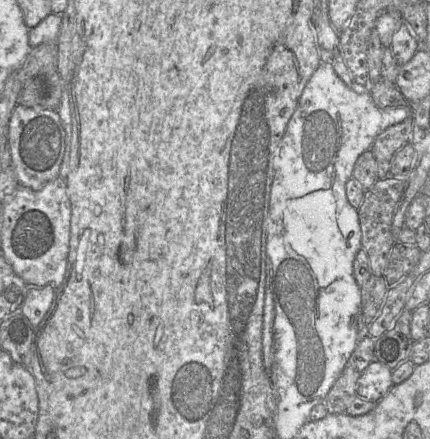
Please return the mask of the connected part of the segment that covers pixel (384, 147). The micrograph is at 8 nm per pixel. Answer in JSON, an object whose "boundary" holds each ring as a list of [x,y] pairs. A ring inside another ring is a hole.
{"boundary":[[[408,117],[400,123],[387,127],[375,138],[369,150],[375,157],[379,179],[390,175],[391,161],[395,153],[410,142],[412,128],[413,118]]]}

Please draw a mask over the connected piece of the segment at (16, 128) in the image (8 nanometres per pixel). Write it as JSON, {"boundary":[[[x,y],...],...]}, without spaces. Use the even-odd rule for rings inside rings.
{"boundary":[[[17,104],[7,127],[11,166],[18,184],[40,190],[59,176],[65,151],[65,131],[56,110],[31,108]]]}

